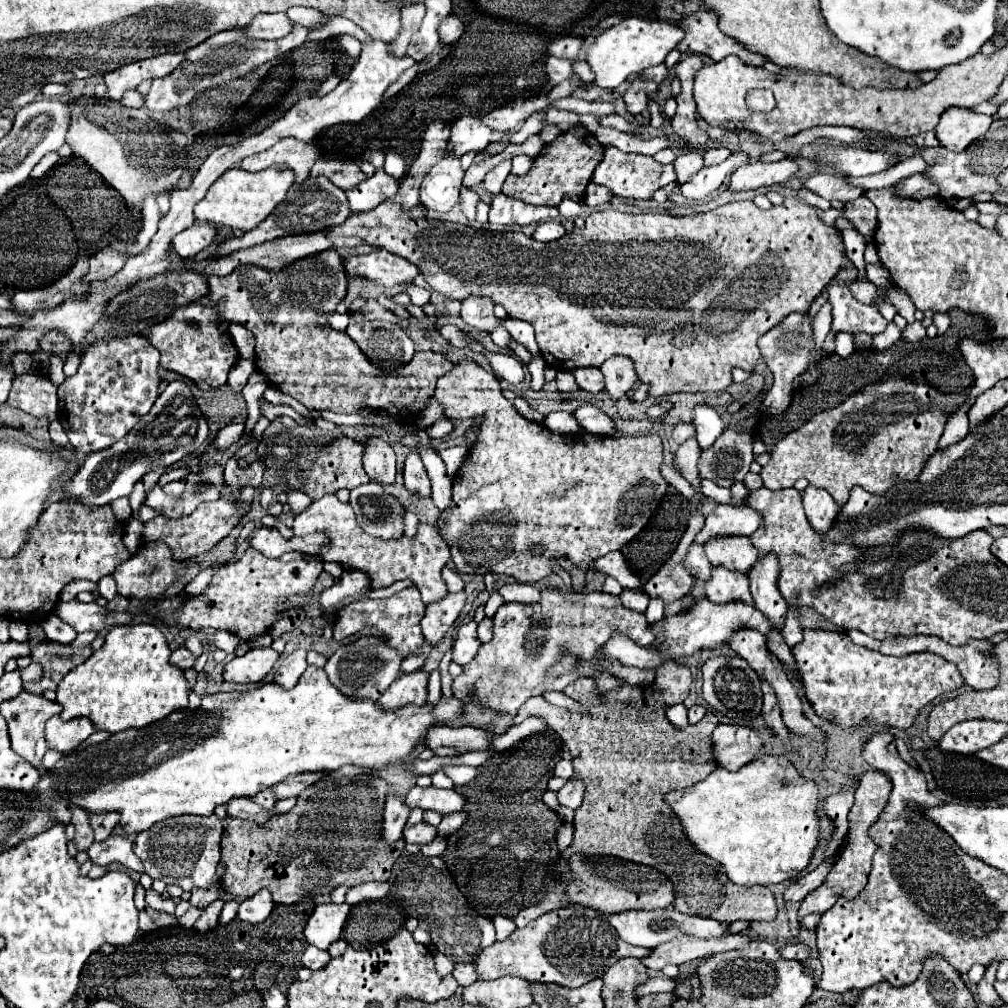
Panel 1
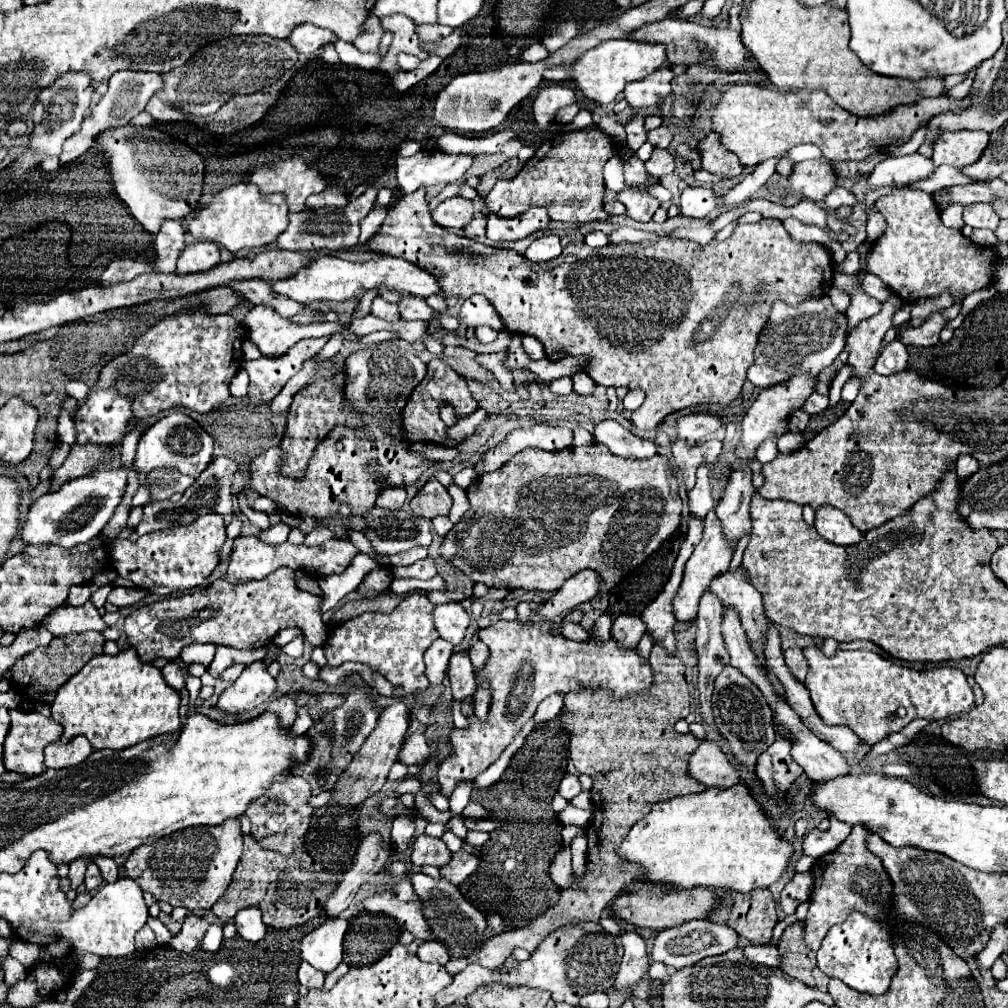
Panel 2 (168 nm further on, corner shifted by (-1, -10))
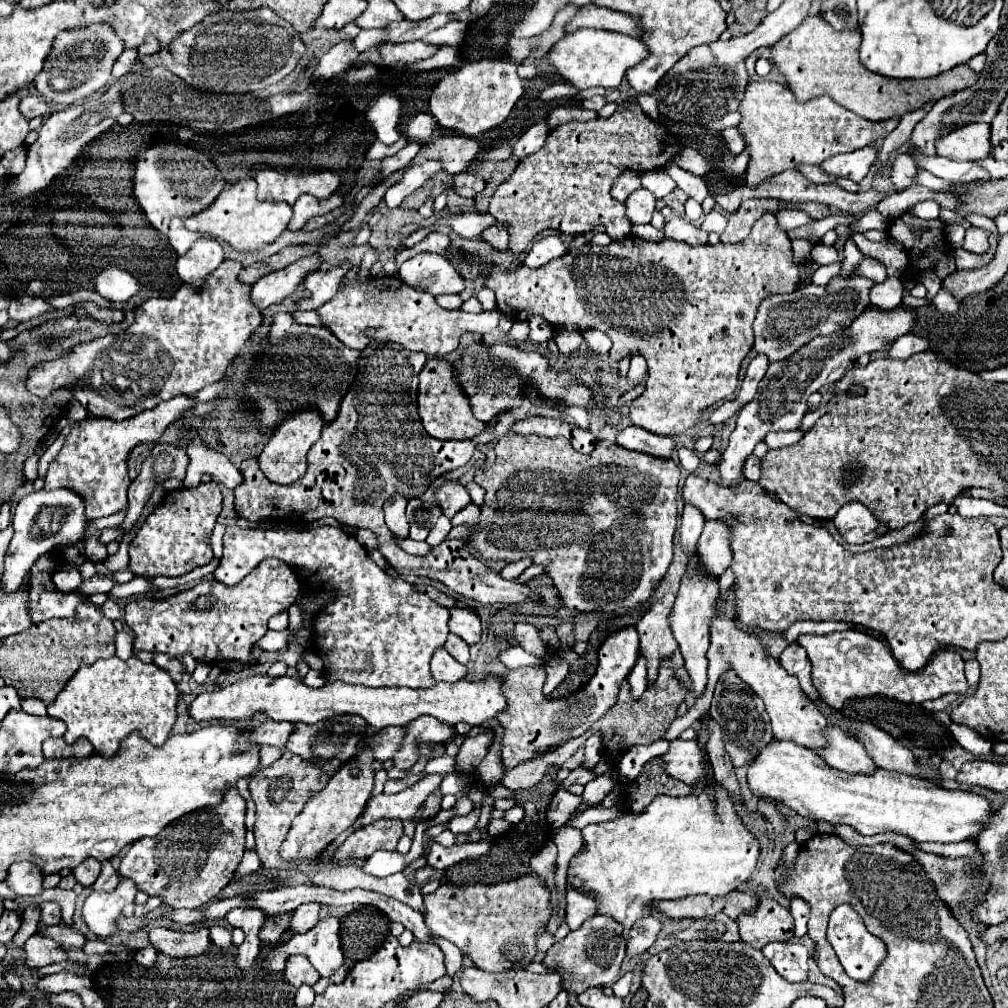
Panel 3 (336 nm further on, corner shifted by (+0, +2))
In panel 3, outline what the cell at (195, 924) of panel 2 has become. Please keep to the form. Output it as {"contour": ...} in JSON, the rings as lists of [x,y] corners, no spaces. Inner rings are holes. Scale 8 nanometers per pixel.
{"contour":[[[206,926],[194,930],[192,934],[174,932],[168,928],[154,928],[148,934],[152,946],[172,958],[194,958],[206,954],[210,948],[210,930]]]}

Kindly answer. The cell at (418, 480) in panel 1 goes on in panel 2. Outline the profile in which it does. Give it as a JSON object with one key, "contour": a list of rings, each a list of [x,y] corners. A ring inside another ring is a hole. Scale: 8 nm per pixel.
{"contour":[[[429,480],[409,502],[411,512],[415,516],[423,518],[435,518],[439,514],[447,514],[451,508],[451,496],[447,494],[445,486],[441,486],[437,480]]]}

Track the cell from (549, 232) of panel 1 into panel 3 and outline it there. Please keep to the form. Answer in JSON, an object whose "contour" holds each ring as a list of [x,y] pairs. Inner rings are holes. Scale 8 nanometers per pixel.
{"contour":[[[552,234],[552,236],[546,236],[546,238],[534,242],[532,250],[528,252],[528,256],[524,260],[524,266],[542,268],[544,264],[548,264],[564,254],[566,254],[566,246],[562,244],[562,240],[556,234]]]}

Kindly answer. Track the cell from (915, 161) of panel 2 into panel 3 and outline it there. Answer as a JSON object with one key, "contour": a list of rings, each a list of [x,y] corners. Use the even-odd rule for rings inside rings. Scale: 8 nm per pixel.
{"contour":[[[912,154],[912,158],[916,160],[918,168],[928,170],[934,176],[944,178],[944,180],[970,182],[970,180],[988,180],[990,178],[990,174],[976,162],[954,162],[954,160],[946,160],[942,156],[930,156],[930,160],[926,160],[924,156],[918,156],[918,154]]]}

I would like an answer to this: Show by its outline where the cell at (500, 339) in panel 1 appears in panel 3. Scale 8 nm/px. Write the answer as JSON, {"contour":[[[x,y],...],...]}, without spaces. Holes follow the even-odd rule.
{"contour":[[[368,276],[366,280],[344,278],[334,298],[322,304],[316,312],[320,322],[352,350],[364,350],[370,342],[396,342],[410,352],[424,352],[434,358],[450,354],[454,342],[458,342],[466,332],[488,334],[500,320],[498,312],[468,314],[462,310],[446,310],[438,306],[432,294],[416,290],[394,276]],[[366,330],[374,330],[374,334],[368,336]]]}

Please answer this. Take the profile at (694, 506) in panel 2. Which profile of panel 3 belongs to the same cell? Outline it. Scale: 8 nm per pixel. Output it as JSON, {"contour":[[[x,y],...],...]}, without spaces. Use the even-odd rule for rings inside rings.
{"contour":[[[686,504],[684,506],[684,514],[682,514],[682,524],[680,524],[680,542],[682,548],[686,552],[686,558],[692,558],[696,552],[696,542],[702,534],[704,528],[704,520],[698,508]]]}

